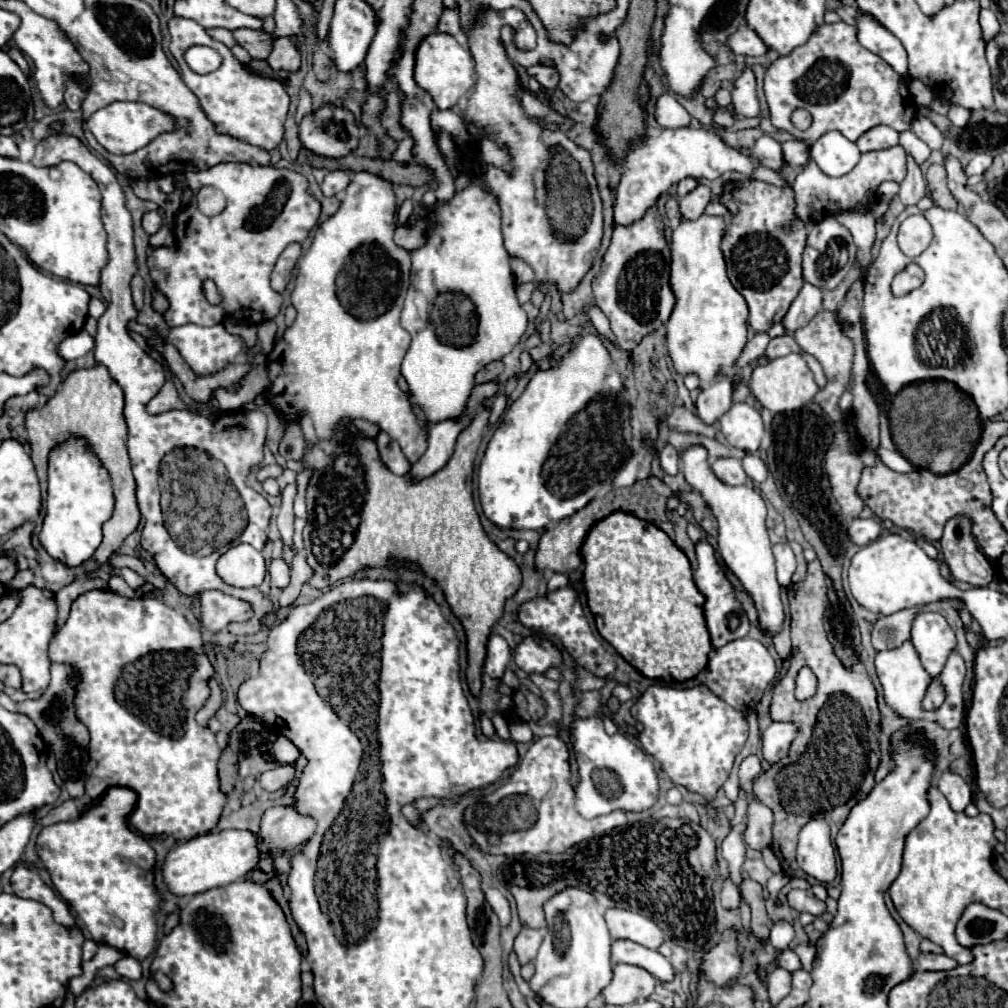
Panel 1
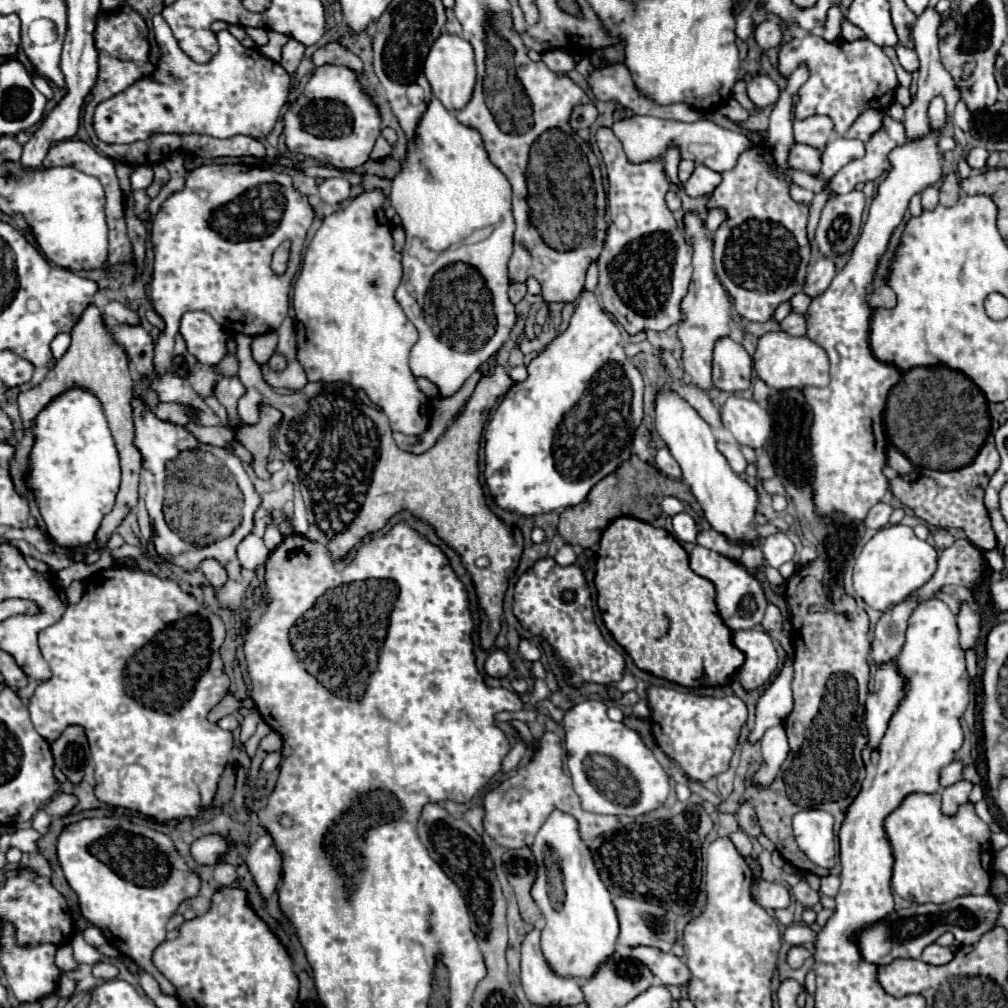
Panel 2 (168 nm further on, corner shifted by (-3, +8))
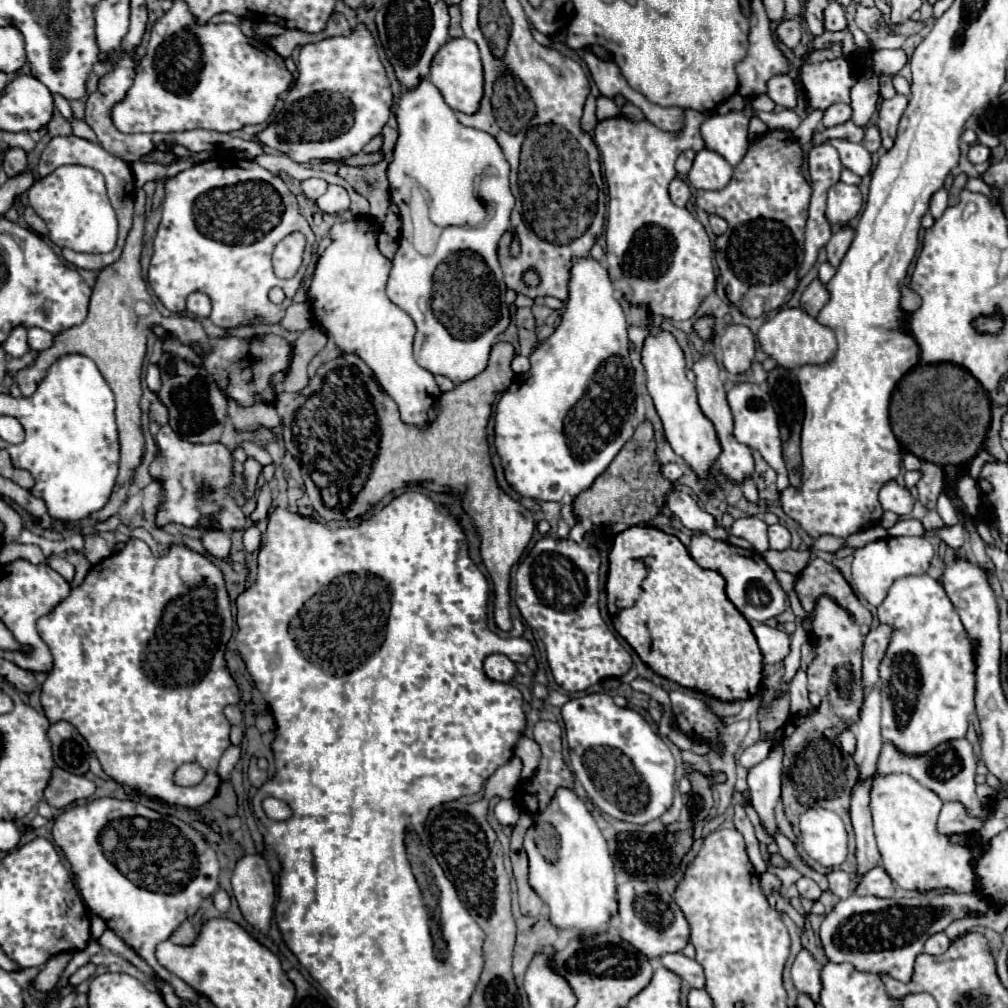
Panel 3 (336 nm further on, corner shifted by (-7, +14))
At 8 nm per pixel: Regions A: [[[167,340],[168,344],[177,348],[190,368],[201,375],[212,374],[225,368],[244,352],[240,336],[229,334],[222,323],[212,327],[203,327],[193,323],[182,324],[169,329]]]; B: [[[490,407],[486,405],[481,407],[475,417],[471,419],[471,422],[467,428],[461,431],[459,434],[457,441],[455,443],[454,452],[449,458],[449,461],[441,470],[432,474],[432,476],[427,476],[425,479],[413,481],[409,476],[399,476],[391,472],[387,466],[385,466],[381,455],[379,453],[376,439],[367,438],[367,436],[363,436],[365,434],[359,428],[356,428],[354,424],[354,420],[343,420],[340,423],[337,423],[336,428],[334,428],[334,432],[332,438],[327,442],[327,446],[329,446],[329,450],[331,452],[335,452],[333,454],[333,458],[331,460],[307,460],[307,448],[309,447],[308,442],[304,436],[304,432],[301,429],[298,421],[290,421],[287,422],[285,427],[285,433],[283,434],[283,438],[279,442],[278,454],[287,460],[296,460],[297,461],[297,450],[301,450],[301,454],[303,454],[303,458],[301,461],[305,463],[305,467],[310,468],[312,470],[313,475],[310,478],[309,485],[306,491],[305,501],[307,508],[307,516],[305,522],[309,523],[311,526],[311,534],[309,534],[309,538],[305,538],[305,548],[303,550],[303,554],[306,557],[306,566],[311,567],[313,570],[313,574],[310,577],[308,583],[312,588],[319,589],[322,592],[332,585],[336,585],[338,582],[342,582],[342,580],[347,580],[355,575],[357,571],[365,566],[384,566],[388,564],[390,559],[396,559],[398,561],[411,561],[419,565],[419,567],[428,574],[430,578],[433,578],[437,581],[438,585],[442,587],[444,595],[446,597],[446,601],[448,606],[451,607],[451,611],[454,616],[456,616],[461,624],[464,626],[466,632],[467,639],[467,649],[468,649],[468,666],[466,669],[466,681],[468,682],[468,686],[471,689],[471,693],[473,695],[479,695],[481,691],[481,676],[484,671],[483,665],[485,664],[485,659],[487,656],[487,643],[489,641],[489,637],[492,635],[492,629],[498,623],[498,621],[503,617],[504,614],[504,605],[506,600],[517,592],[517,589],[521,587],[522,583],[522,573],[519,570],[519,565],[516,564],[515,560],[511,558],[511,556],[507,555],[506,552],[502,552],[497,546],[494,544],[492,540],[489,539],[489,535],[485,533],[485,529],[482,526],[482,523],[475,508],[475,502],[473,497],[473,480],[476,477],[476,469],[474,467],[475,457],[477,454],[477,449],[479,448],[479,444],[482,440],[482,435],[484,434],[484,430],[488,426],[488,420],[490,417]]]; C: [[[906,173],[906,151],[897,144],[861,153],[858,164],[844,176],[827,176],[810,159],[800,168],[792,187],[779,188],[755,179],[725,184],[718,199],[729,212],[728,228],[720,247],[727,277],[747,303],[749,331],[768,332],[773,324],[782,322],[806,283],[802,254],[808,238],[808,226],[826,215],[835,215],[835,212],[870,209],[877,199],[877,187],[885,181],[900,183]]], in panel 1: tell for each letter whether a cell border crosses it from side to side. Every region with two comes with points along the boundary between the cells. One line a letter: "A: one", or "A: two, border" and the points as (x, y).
A: one
B: one
C: two, border (792, 187), (795, 213), (807, 227)

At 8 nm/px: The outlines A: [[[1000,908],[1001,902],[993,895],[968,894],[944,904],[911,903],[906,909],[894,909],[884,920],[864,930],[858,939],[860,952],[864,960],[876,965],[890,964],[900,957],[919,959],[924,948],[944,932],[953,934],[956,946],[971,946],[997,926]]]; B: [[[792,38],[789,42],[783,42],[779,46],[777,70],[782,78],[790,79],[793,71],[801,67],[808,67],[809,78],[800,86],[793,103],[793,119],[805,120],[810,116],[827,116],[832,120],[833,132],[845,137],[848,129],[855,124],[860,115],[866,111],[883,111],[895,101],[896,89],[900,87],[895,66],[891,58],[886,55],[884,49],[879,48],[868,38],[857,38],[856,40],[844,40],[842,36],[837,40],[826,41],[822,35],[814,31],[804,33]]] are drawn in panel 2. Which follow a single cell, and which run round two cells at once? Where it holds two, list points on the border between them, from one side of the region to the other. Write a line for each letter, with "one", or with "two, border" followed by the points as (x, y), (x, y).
A: one
B: one

